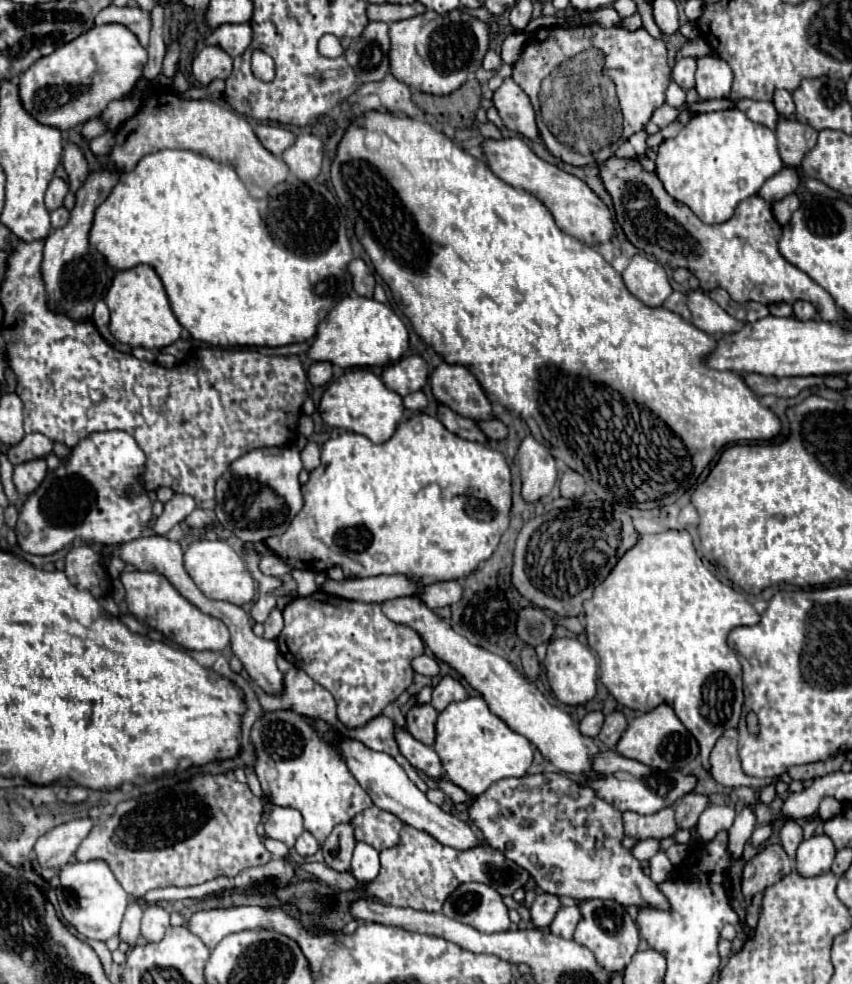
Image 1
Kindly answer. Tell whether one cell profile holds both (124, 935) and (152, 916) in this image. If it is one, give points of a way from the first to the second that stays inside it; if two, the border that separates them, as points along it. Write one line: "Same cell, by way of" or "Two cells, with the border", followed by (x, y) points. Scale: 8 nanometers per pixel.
Two cells, with the border (142, 941), (140, 924), (142, 921), (145, 905)

